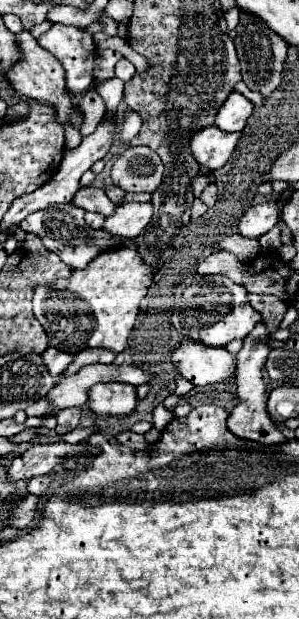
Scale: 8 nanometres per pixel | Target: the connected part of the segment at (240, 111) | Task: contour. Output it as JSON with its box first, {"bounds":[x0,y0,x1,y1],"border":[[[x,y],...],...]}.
{"bounds":[216,91,254,133],"border":[[[232,91],[216,115],[216,127],[226,133],[240,133],[252,111],[254,105],[240,93]]]}

